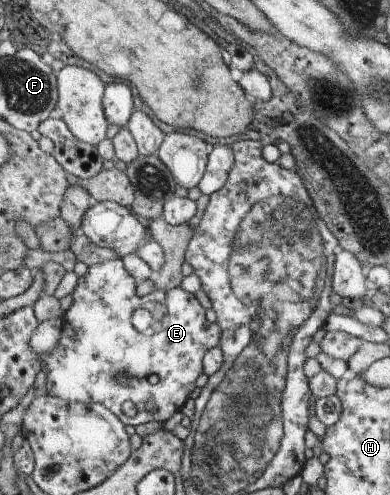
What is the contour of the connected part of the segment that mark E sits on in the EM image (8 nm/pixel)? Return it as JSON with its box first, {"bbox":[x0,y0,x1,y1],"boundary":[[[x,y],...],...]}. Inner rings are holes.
{"bbox":[39,258,222,426],"boundary":[[[113,258],[111,260],[102,261],[87,268],[88,272],[85,276],[78,277],[78,283],[72,292],[72,304],[65,312],[63,326],[61,330],[61,338],[57,342],[57,346],[53,348],[51,354],[39,354],[42,359],[43,369],[47,371],[46,393],[54,395],[55,398],[62,398],[68,403],[87,403],[87,404],[103,404],[109,410],[114,411],[123,423],[132,424],[133,426],[144,425],[147,422],[163,422],[173,417],[175,413],[183,410],[185,402],[191,398],[191,392],[195,390],[204,381],[203,369],[205,368],[205,356],[209,349],[213,349],[220,344],[222,338],[222,327],[217,322],[211,322],[211,318],[207,318],[207,309],[199,303],[199,300],[193,293],[185,291],[181,287],[175,287],[171,290],[157,290],[139,297],[136,294],[137,279],[126,269],[122,258]],[[121,374],[127,376],[127,386],[121,384]]]}

